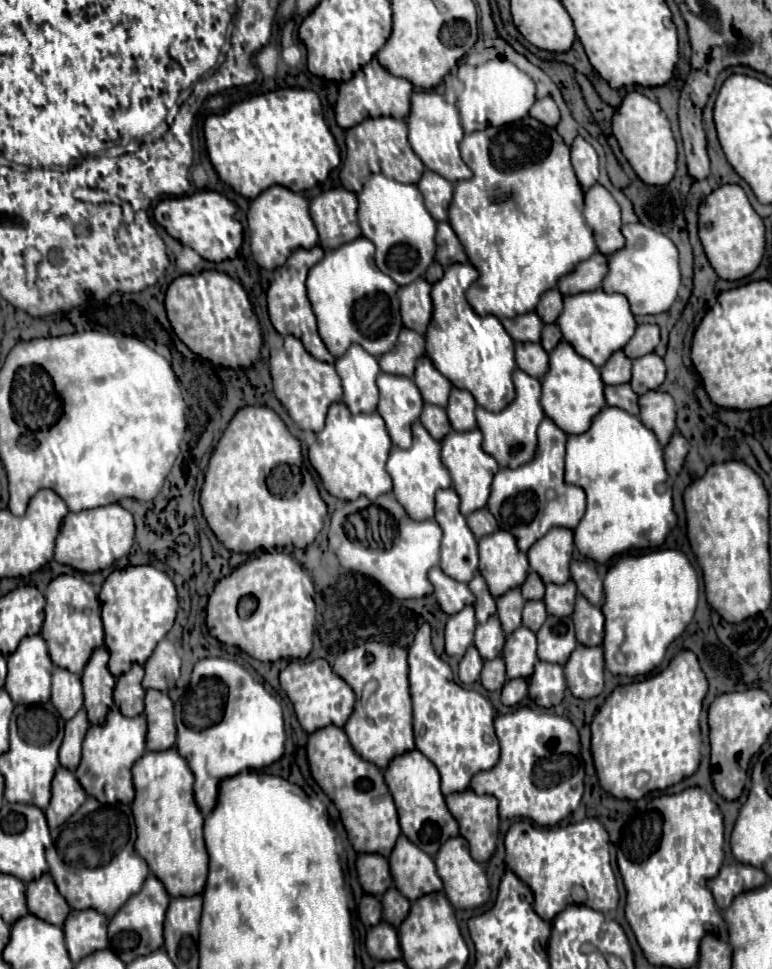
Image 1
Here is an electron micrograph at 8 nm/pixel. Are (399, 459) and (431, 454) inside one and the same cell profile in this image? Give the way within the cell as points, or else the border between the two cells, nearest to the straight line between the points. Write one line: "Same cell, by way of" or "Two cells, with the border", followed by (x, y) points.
Same cell, by way of (416, 457)

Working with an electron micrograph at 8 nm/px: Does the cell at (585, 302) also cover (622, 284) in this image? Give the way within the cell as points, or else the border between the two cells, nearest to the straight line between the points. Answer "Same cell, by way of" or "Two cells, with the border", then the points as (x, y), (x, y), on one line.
Two cells, with the border (602, 289), (608, 293), (617, 293), (625, 296), (625, 298), (627, 298), (627, 300), (629, 301), (631, 312), (633, 312), (633, 314), (638, 319)

